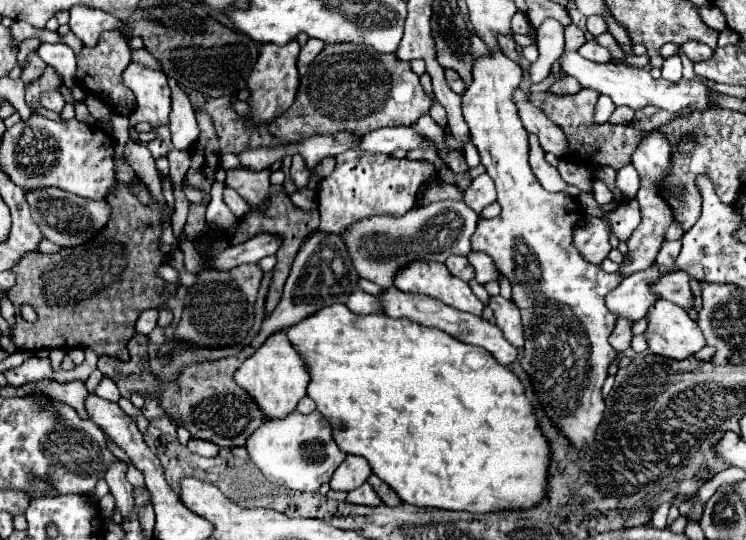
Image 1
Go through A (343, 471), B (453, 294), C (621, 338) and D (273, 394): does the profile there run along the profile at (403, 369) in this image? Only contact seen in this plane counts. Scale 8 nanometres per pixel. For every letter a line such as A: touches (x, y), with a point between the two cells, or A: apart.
A: touches (364, 458)
B: apart
C: apart
D: touches (300, 358)

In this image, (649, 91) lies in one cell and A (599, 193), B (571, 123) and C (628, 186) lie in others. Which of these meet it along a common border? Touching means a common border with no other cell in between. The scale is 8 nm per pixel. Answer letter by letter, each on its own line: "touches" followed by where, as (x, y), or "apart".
A: apart
B: touches (592, 89)
C: apart

